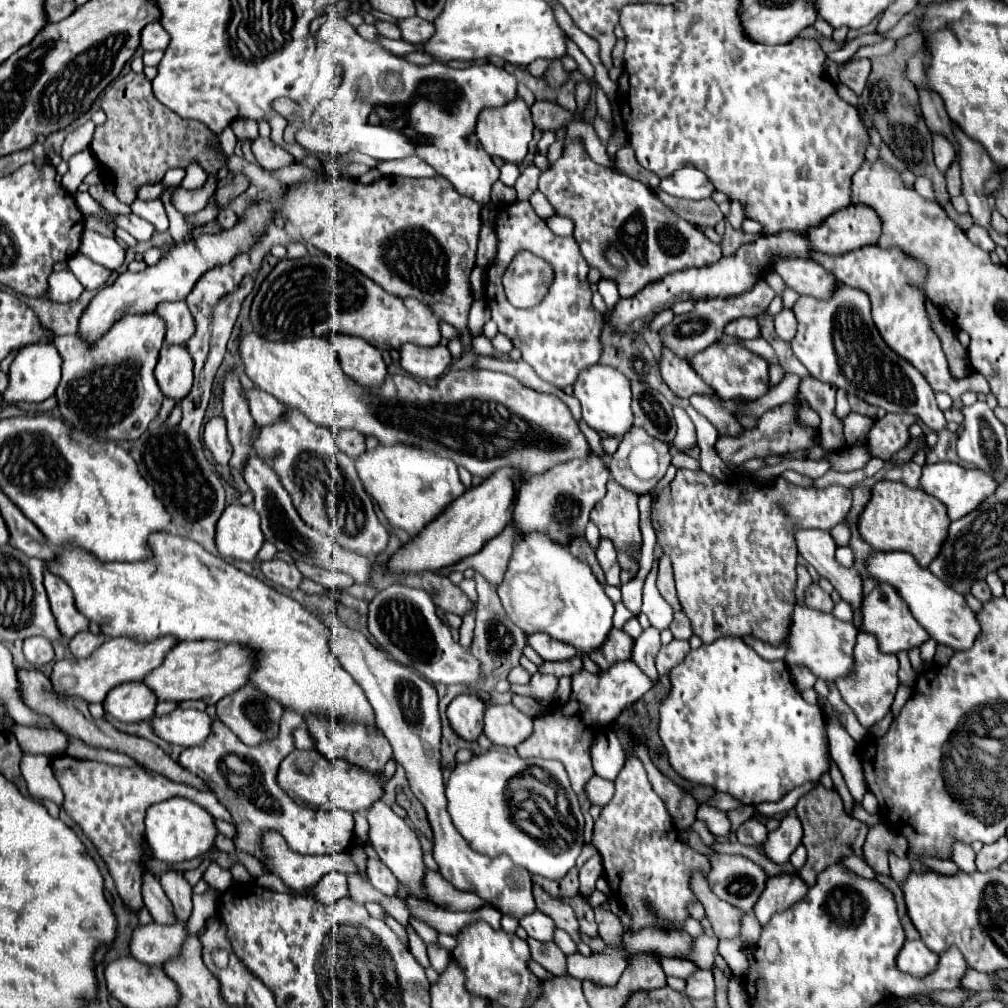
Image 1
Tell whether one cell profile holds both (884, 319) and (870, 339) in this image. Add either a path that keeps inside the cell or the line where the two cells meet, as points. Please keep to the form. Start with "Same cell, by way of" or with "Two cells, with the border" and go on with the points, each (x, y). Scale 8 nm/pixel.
Two cells, with the border (859, 289), (863, 290), (870, 299), (871, 317), (882, 340), (893, 351), (896, 351), (898, 356), (904, 357), (904, 360)

